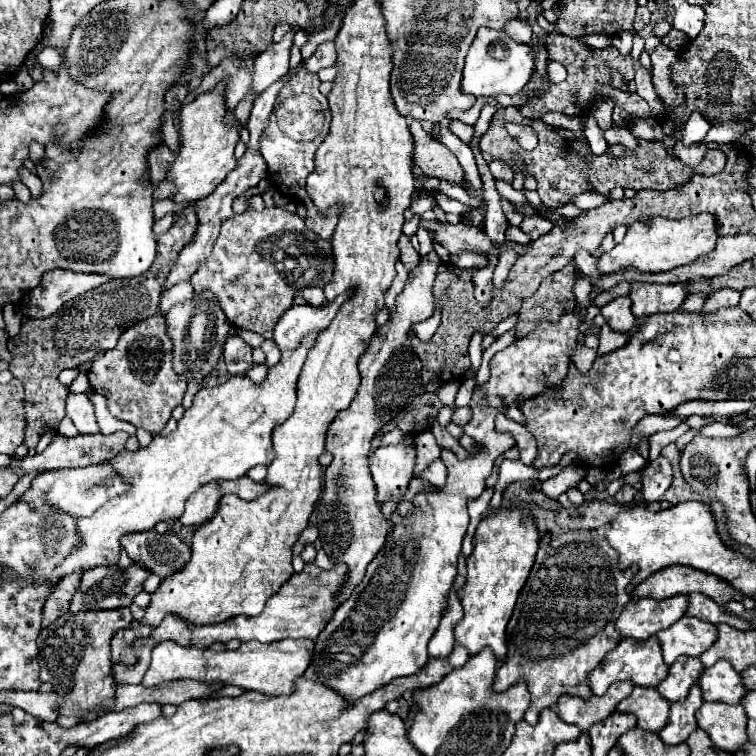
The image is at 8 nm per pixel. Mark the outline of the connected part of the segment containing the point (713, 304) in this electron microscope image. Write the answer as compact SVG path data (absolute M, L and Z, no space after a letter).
M721 288L709 296L709 300L705 302L701 312L707 314L713 310L719 310L721 306L737 306L737 304L739 304L739 292L735 292L731 288Z

